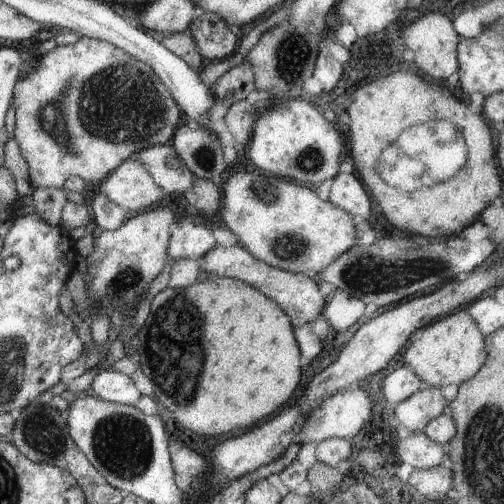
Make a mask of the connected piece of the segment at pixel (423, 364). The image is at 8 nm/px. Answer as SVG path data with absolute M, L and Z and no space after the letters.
M466 310L450 314L438 322L427 325L413 336L412 344L404 352L404 363L427 386L445 387L462 385L484 365L487 358L485 336Z

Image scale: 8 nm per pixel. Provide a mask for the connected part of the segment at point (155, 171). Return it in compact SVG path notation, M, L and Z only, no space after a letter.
M148 146L136 152L130 159L139 161L143 165L166 196L184 194L192 189L196 176L186 167L171 146Z

